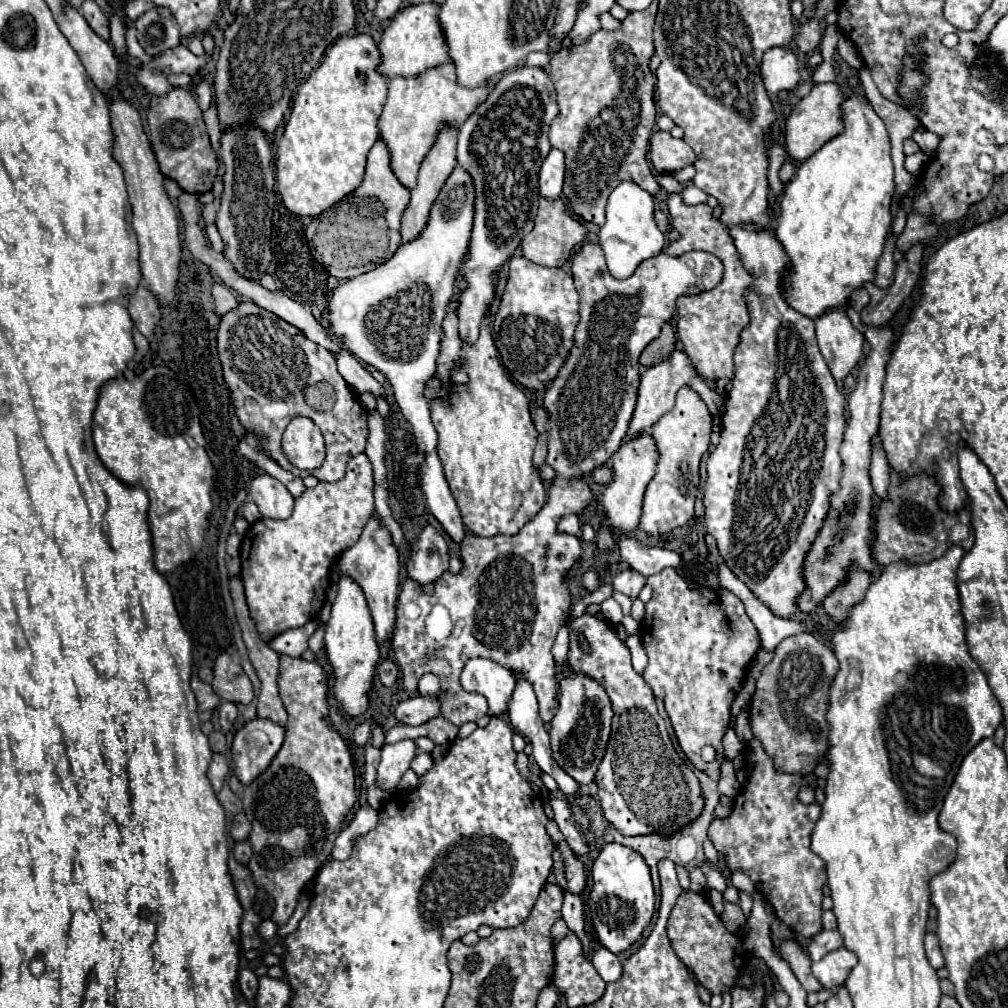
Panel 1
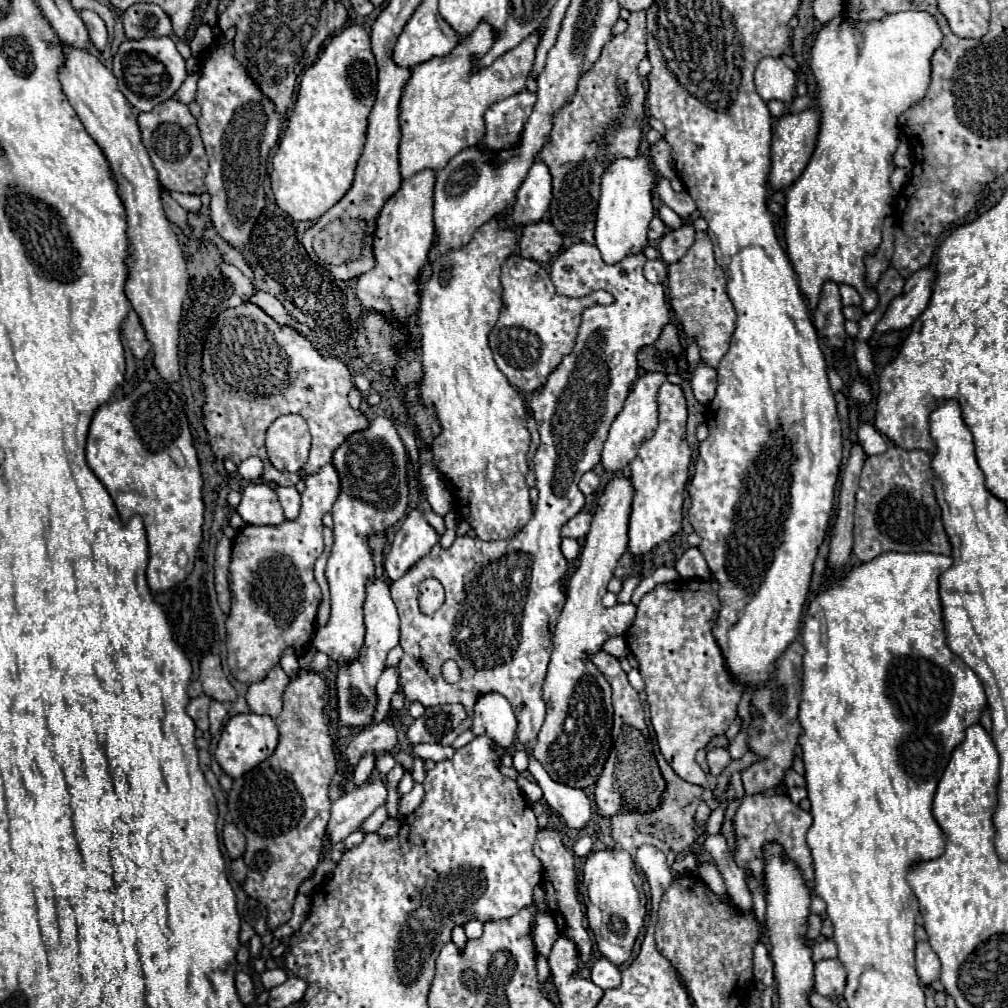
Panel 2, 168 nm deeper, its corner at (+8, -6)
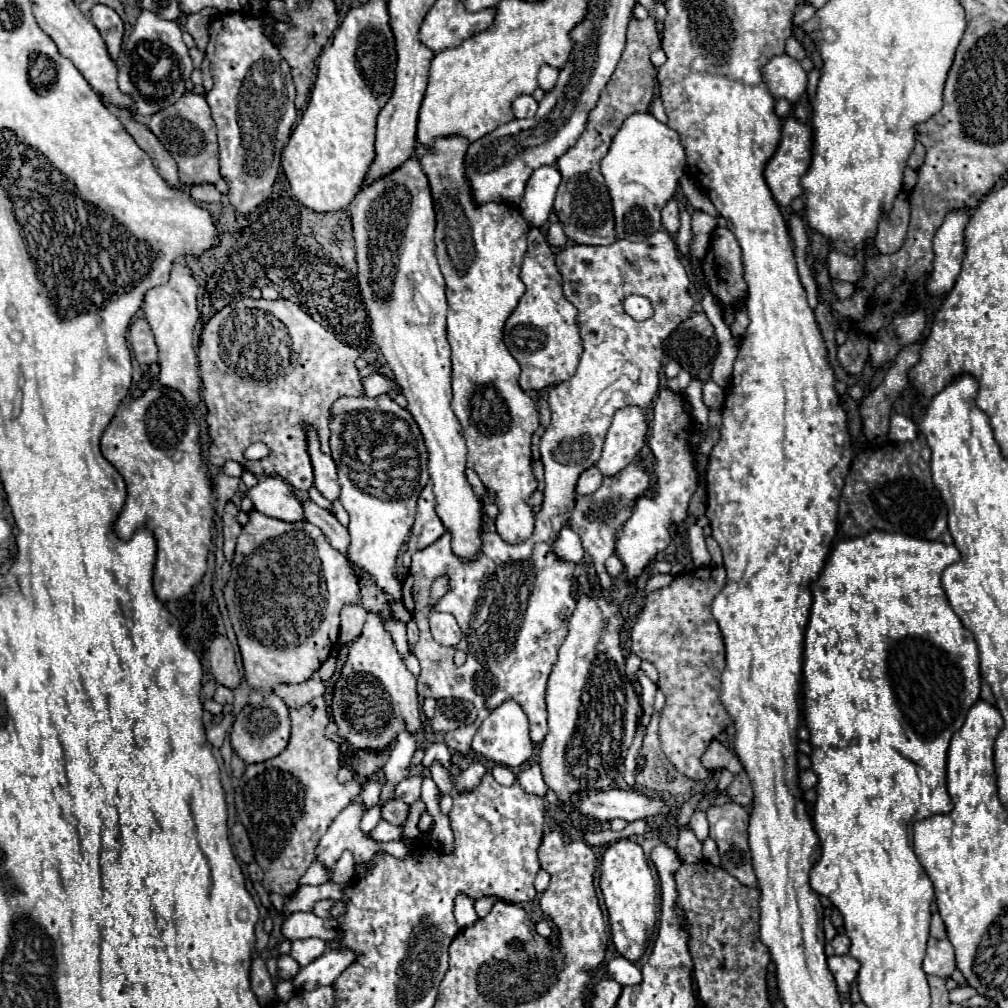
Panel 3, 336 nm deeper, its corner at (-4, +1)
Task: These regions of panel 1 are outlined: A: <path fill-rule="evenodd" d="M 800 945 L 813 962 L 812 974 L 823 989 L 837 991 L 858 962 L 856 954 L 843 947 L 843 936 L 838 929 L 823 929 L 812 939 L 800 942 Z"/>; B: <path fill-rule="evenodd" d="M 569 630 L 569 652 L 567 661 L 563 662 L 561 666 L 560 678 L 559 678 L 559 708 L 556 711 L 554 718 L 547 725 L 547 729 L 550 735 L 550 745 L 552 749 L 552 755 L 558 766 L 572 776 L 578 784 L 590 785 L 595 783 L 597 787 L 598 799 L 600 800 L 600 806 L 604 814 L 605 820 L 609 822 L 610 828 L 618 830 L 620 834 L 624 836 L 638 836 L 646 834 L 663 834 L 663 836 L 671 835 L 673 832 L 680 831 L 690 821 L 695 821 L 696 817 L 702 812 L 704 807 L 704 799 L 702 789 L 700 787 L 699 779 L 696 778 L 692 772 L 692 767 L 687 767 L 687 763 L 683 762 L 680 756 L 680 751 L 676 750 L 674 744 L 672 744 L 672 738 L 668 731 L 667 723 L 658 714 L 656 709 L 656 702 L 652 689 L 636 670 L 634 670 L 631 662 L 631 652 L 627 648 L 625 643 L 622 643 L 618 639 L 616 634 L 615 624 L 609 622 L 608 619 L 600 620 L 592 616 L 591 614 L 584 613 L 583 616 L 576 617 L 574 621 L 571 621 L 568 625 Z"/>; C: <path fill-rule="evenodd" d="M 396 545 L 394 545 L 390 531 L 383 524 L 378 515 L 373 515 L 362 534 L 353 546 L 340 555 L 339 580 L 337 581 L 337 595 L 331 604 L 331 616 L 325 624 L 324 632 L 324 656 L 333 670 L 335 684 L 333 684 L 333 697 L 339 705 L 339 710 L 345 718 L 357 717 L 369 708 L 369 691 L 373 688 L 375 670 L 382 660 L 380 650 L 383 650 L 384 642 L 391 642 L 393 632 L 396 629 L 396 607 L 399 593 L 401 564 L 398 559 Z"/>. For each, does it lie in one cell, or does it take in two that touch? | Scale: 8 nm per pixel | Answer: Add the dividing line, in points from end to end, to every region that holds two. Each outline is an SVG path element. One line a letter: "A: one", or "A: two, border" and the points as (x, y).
A: two, border (843, 947), (829, 951), (813, 963)
B: two, border (567, 661), (574, 670), (593, 677), (604, 688), (611, 703), (609, 738), (594, 781)
C: two, border (339, 575), (346, 573), (363, 591), (373, 621), (375, 639), (382, 646)

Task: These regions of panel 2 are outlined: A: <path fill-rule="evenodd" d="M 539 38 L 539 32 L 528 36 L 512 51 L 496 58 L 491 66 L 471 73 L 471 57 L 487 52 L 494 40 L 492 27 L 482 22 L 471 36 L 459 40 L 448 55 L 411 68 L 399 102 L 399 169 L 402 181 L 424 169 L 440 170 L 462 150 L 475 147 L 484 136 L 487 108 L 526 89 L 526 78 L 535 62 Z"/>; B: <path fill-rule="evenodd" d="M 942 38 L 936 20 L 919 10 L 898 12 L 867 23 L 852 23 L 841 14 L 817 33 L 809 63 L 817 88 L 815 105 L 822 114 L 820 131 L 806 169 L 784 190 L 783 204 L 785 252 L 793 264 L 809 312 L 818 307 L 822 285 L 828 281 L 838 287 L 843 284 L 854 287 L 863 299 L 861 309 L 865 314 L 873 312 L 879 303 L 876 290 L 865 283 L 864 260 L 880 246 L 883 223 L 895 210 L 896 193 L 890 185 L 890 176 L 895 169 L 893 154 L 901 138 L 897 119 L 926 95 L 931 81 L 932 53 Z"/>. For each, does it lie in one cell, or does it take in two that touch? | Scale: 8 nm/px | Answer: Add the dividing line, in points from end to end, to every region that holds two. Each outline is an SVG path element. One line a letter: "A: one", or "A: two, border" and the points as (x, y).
A: one
B: one

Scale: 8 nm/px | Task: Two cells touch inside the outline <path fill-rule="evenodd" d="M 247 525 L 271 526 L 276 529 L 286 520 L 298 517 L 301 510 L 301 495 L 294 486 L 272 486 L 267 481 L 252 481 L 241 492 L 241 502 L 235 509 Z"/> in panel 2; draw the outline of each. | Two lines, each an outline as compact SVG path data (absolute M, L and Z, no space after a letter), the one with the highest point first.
M252 481L241 492L241 502L235 509L247 525L271 526L285 523L275 486L267 481Z
M275 486L276 494L285 515L285 519L292 521L298 517L301 510L301 495L294 486Z

